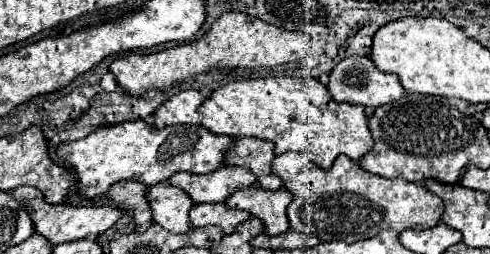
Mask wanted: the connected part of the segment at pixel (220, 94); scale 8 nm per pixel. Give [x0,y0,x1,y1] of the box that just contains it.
[199,76,373,170]

